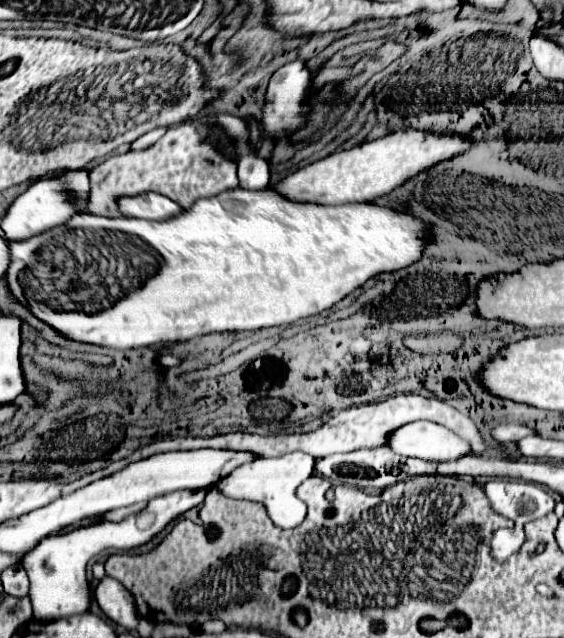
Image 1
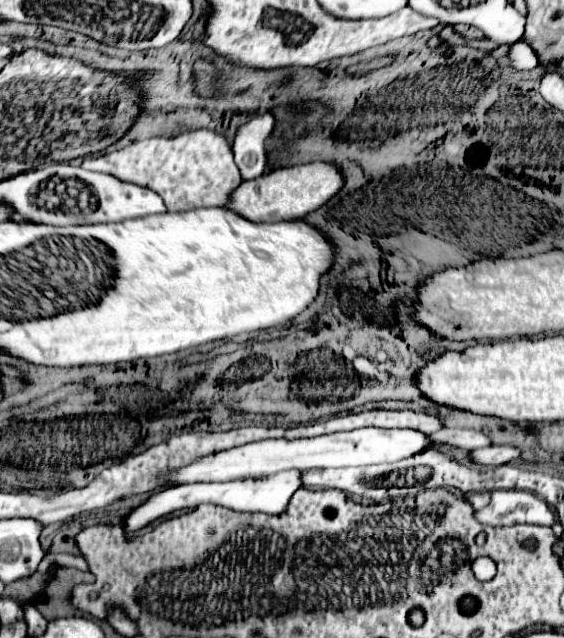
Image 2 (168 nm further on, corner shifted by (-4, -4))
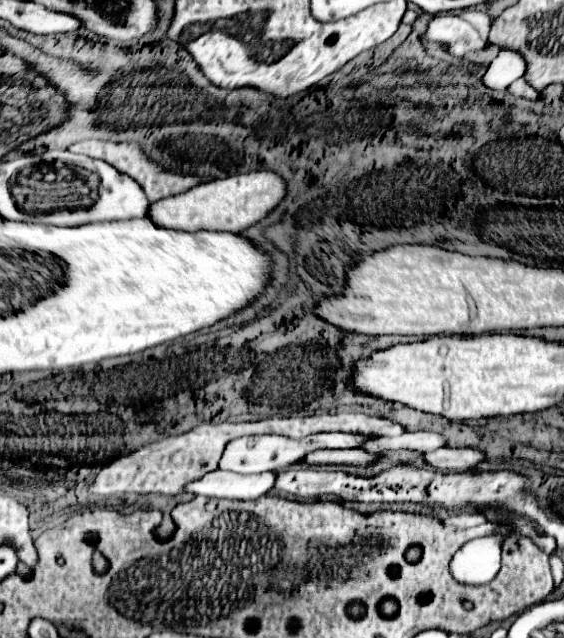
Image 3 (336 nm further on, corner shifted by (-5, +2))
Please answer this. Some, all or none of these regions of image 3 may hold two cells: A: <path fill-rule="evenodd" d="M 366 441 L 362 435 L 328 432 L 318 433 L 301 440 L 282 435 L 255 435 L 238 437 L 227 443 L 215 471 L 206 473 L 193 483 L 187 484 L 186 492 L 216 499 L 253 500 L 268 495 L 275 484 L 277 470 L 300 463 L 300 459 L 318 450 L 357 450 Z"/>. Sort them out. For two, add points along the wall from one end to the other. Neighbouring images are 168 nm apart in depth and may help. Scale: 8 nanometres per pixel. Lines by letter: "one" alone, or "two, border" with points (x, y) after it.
A: two, border (218, 468), (240, 473), (254, 473), (267, 470), (273, 472)

